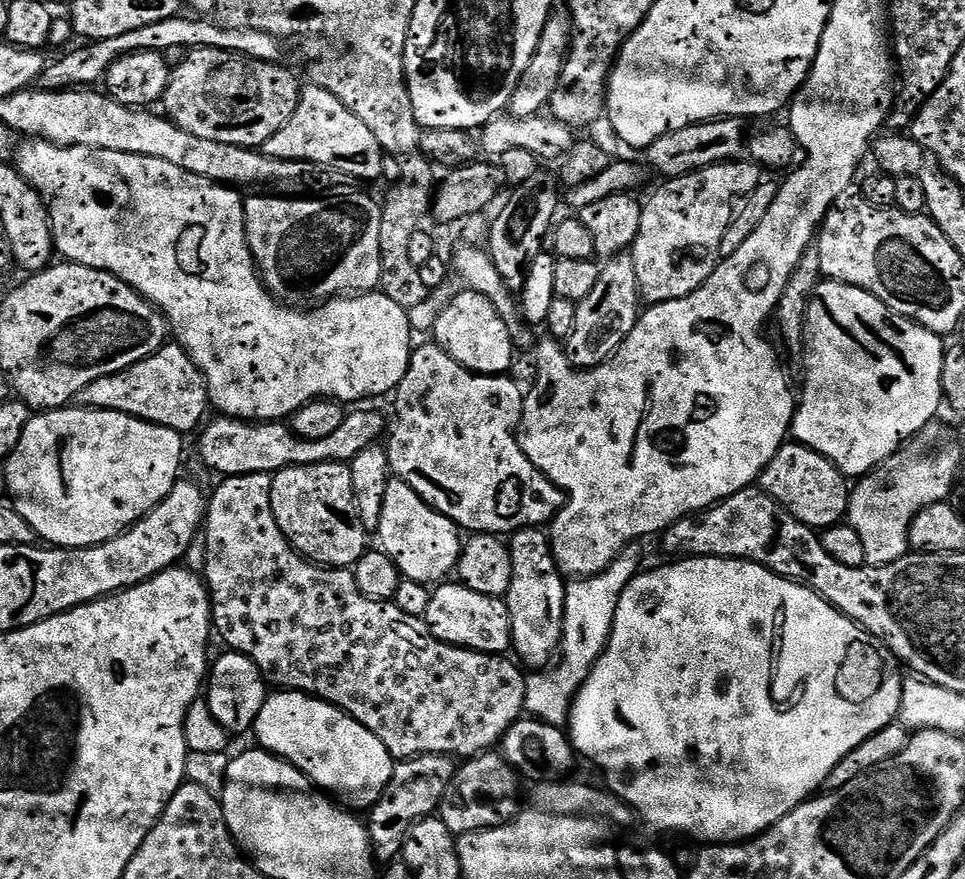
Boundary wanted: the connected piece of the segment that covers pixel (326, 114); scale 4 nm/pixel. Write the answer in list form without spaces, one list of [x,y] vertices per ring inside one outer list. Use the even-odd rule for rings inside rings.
[[[315,86],[305,87],[301,91],[300,101],[290,122],[286,122],[286,126],[282,126],[282,130],[278,130],[278,134],[274,134],[274,138],[270,138],[264,143],[262,151],[270,158],[305,160],[321,164],[323,168],[333,169],[345,177],[353,176],[356,180],[377,181],[381,179],[382,162],[385,156],[379,142],[374,138],[374,134],[370,134],[370,129],[359,118],[354,118],[354,114],[350,114],[350,110],[346,110],[346,106],[342,106],[342,102],[338,102],[338,98],[334,98],[334,94]]]

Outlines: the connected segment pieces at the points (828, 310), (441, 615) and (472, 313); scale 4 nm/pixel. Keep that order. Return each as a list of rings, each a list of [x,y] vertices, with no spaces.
[[[821,279],[808,311],[806,348],[812,369],[804,380],[804,393],[798,396],[791,439],[822,454],[845,477],[867,476],[937,419],[936,411],[942,408],[945,347],[936,333],[899,316],[874,294],[852,284]]]
[[[459,582],[441,583],[432,592],[430,606],[426,606],[426,614],[422,619],[434,638],[459,648],[504,654],[512,646],[512,627],[507,603],[498,596],[478,594],[478,590],[470,590]]]
[[[471,290],[457,291],[456,297],[434,317],[434,343],[446,350],[454,362],[466,366],[471,372],[481,372],[483,376],[498,376],[509,371],[514,356],[510,332],[488,298]]]

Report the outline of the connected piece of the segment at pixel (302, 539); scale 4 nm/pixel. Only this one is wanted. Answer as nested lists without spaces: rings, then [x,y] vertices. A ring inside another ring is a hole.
[[[307,464],[275,473],[272,476],[270,506],[282,534],[301,556],[313,564],[351,569],[369,547],[370,534],[362,526],[362,518],[354,502],[354,482],[350,482],[348,464]]]

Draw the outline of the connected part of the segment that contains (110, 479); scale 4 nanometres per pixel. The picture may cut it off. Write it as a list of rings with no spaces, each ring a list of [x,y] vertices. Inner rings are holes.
[[[69,406],[67,408],[54,408],[51,412],[41,412],[33,415],[31,422],[24,427],[22,438],[12,455],[6,461],[8,467],[8,488],[17,496],[14,507],[30,522],[37,537],[45,545],[57,548],[92,548],[95,544],[105,544],[128,531],[132,525],[149,516],[162,501],[174,490],[176,481],[181,479],[180,463],[184,460],[185,437],[179,432],[164,428],[160,424],[151,424],[139,420],[137,416],[128,416],[124,412],[105,412],[103,408],[86,408],[83,406]]]

